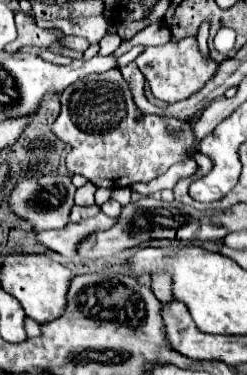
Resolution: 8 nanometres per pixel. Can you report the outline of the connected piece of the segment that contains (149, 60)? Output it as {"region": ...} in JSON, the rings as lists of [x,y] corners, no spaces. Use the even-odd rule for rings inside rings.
{"region":[[[186,38],[186,40],[180,40],[176,44],[148,46],[136,58],[136,64],[138,64],[140,72],[146,76],[148,84],[152,88],[152,94],[164,102],[170,102],[170,104],[184,100],[188,96],[192,96],[194,92],[198,92],[218,68],[218,64],[212,58],[204,58],[198,52],[196,38]]]}

